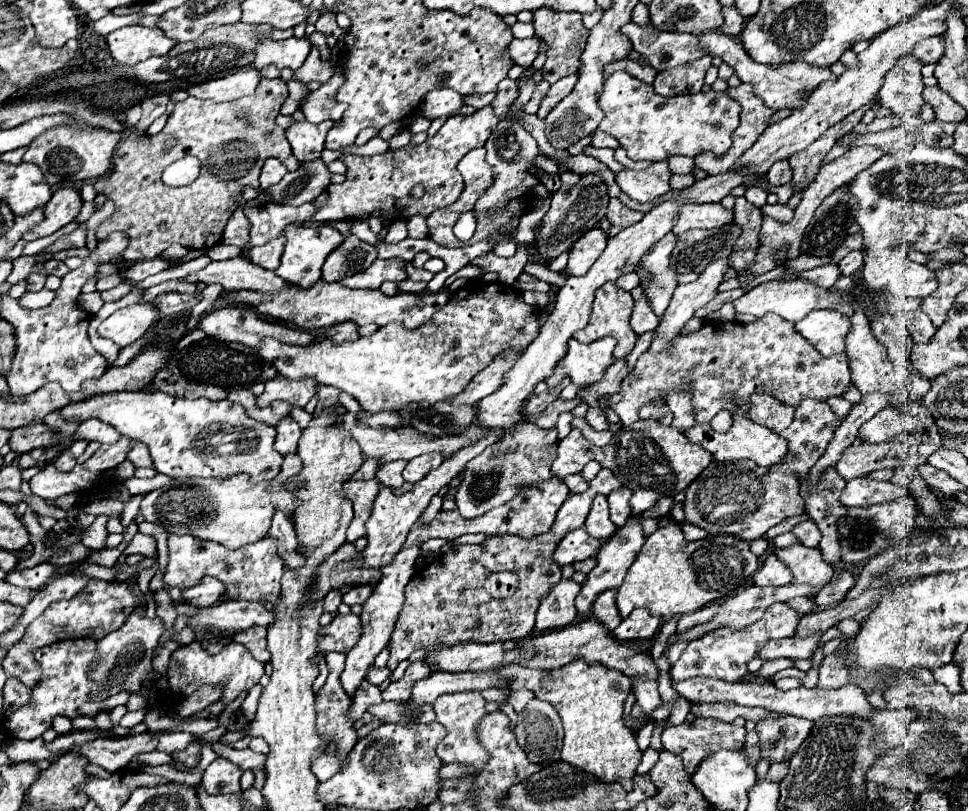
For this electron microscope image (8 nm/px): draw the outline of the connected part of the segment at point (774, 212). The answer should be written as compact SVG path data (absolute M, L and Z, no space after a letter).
M764 204L760 210L762 210L764 216L770 216L770 218L774 218L778 222L790 222L792 216L794 216L794 210L790 210L788 206L782 206L782 204L774 204L774 206Z

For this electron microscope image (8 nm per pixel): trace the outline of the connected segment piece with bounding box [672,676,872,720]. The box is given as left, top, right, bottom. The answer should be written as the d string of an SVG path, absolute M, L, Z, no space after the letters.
M690 678L682 682L672 682L674 690L680 692L680 696L688 698L690 702L734 702L740 706L762 706L772 712L800 716L806 720L818 720L822 716L840 716L840 714L856 714L856 716L870 716L872 706L866 700L866 692L854 684L846 684L842 688L806 688L800 686L796 690L782 692L776 686L768 684L754 684L754 682L726 682L718 678Z

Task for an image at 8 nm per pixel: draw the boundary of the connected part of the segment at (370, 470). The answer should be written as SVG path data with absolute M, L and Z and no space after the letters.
M368 458L368 460L362 464L362 468L352 476L352 480L374 480L378 468L380 468L380 460Z

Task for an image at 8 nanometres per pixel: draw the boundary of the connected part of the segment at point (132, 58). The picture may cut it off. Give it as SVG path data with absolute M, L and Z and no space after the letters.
M126 26L114 30L106 36L106 40L114 60L126 66L134 66L152 56L164 56L176 46L176 42L172 38L162 36L158 28L144 26Z

